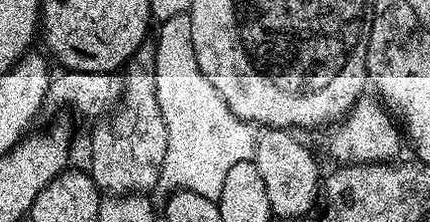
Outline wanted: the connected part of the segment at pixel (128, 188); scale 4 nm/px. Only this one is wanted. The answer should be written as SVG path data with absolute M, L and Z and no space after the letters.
M150 41L143 43L134 54L133 62L125 68L122 97L109 116L110 123L98 121L93 124L88 173L99 192L107 196L150 193L158 186L167 152L168 128L157 101L156 81L151 70L154 65L154 46Z

